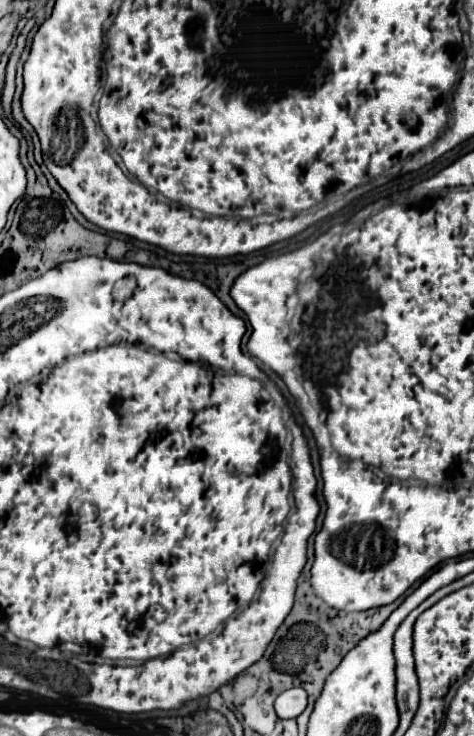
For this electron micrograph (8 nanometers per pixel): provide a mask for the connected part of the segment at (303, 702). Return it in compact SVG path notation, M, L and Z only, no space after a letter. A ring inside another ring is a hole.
M293 687L283 691L275 701L275 711L281 719L295 719L307 707L307 693L301 687Z

